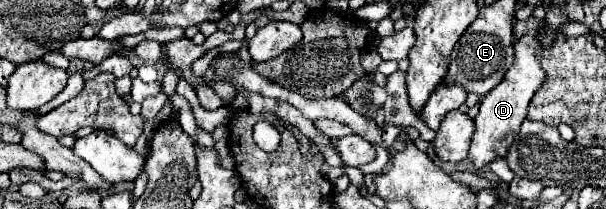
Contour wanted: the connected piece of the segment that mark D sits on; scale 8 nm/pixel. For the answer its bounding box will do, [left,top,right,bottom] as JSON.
[469,35,545,169]

